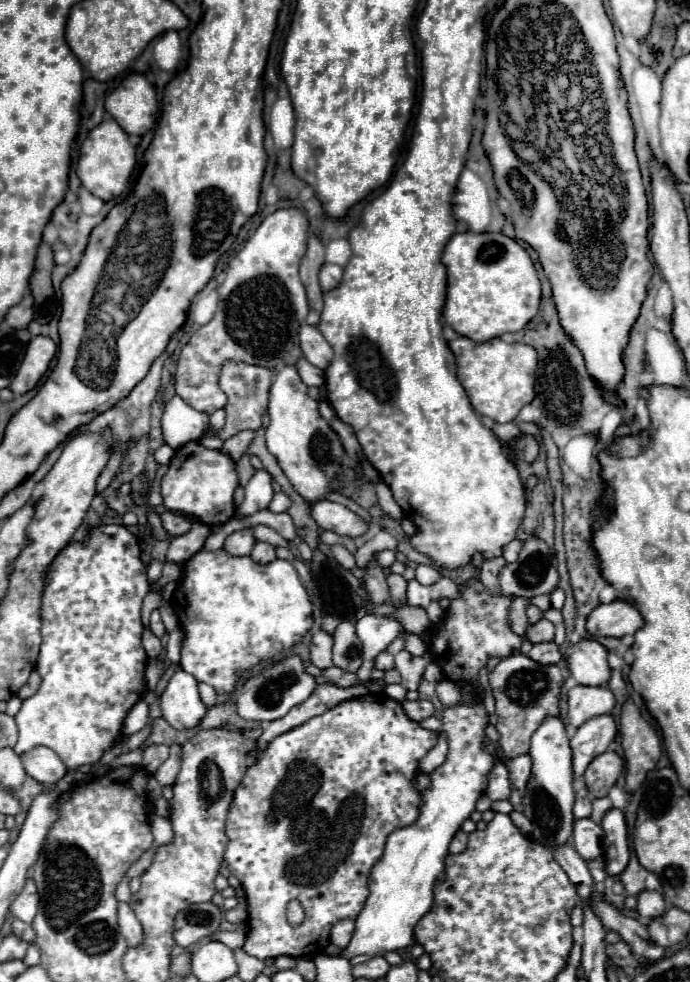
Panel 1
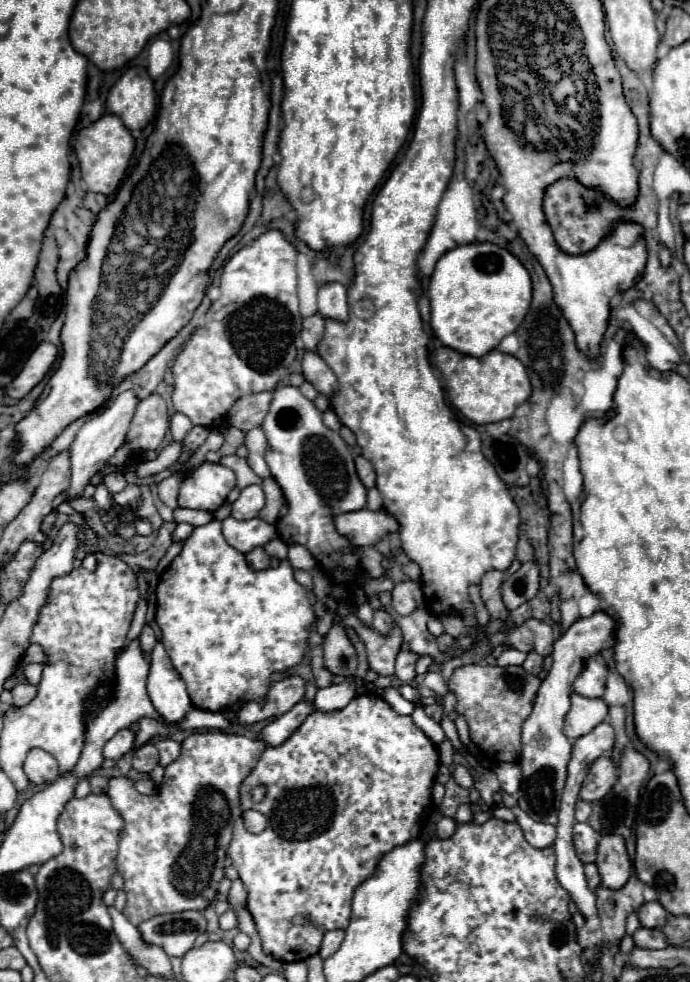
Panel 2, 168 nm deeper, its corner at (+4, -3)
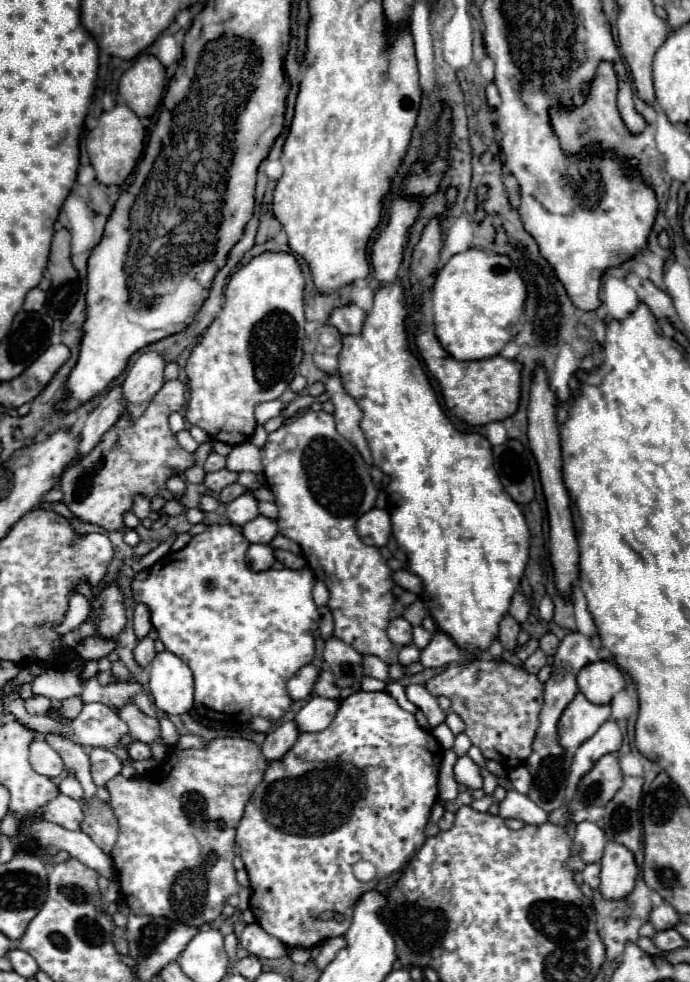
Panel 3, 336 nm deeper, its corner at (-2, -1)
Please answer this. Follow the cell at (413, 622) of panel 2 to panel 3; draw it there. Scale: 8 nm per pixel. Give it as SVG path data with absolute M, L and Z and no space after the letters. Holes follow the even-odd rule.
M416 626L416 628L412 628L412 638L414 638L416 648L420 648L420 650L422 650L422 648L432 640L432 632L424 630L422 626Z

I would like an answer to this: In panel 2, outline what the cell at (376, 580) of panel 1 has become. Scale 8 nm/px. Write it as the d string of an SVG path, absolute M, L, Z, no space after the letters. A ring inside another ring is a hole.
M376 610L376 612L374 612L374 622L372 622L372 628L374 628L378 634L386 636L386 634L394 628L394 620L390 618L390 614L388 614L386 610Z

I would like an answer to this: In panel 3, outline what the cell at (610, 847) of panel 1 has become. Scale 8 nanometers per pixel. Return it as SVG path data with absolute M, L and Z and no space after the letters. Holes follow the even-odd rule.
M608 842L600 866L600 892L604 898L618 900L632 892L634 880L638 876L638 866L634 862L634 854L628 848L616 842Z

